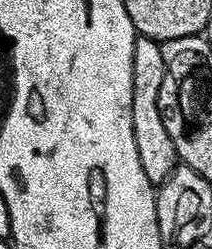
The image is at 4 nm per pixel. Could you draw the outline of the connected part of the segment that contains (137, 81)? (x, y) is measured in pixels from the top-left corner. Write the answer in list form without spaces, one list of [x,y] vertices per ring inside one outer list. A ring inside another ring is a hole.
[[[138,36],[133,56],[131,127],[135,131],[135,151],[139,151],[139,164],[143,167],[143,175],[147,175],[154,187],[160,187],[179,164],[175,143],[171,143],[171,135],[167,135],[167,127],[163,127],[163,115],[159,115],[159,87],[163,87],[165,74],[161,46],[160,41]]]

